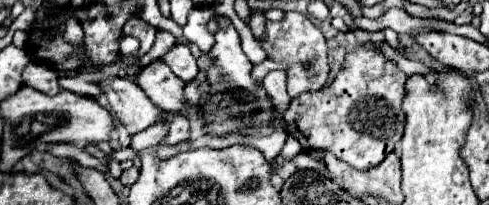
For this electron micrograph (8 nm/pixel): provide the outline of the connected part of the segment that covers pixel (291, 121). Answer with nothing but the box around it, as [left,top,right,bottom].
[284,32,408,170]

